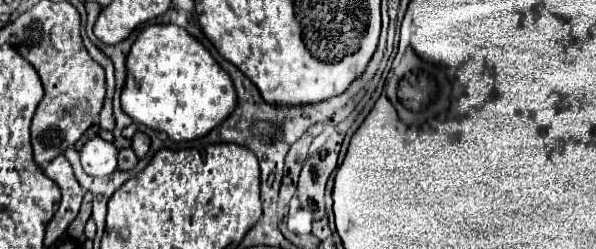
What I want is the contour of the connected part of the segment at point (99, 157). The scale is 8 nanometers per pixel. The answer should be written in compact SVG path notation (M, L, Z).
M100 136L88 140L80 150L80 154L82 154L84 172L90 176L110 176L116 170L118 148L102 140Z

